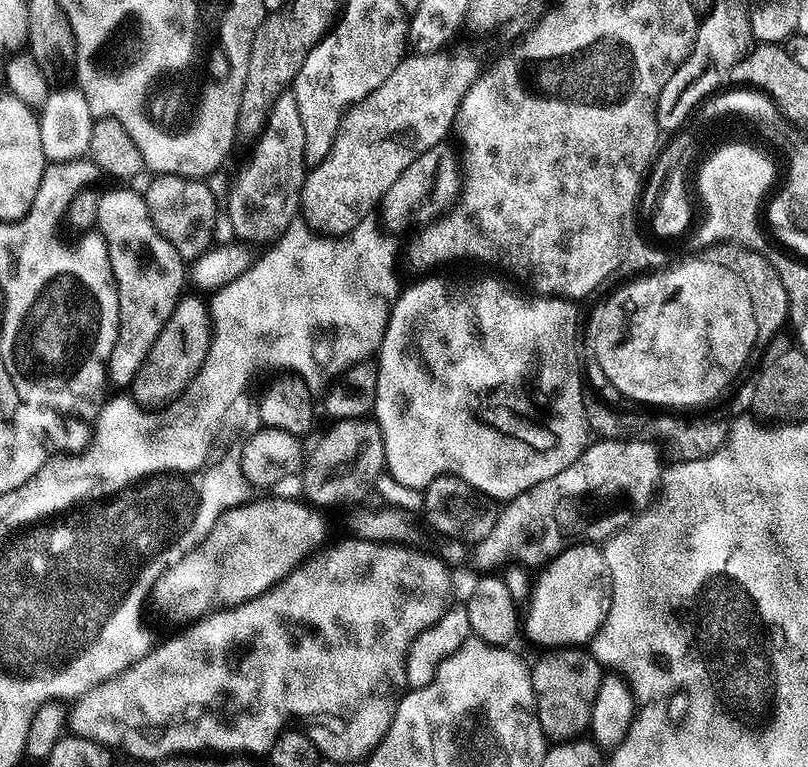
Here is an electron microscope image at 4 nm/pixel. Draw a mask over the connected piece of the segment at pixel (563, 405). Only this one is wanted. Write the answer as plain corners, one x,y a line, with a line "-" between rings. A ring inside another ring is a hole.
436,274
425,275
428,276
425,280
416,280
409,288
407,285
392,301
388,325
384,335
378,340
380,353
374,356
378,386
371,415
382,430
384,467
387,475
392,476
394,482
402,482
402,486
423,490
442,476
456,476
462,482
474,486
482,495
489,496
492,501
507,502
554,478
554,474
562,474
562,470
573,464
590,443
586,399
584,400
583,394
580,393
582,376
577,369
577,373
572,369
572,351
576,348
577,305
558,296
523,296
522,293
515,292
510,285
503,284
492,276
484,276
481,280
456,281
432,275

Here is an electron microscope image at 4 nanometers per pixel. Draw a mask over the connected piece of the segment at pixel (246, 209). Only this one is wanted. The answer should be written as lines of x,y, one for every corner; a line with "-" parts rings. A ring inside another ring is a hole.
285,90
273,103
266,118
265,128
250,149
252,153
249,154
248,161
237,170
236,177
228,188
226,213
230,218
237,241
247,242
252,246
264,243
267,245
269,242
275,242
290,226
290,222
297,219
300,212
300,191
306,175
304,162
306,130
302,130
302,116
298,114
298,106
294,102
291,91

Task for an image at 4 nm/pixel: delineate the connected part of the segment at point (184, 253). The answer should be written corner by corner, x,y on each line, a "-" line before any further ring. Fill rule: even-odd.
156,174
151,178
153,180
149,182
148,189
143,189
142,192
150,210
150,218
158,234
162,234
162,238
166,238
166,242
170,242
174,250
178,250
180,257
186,262
193,262
213,247
215,218
218,213
216,196
208,182
200,178
163,174

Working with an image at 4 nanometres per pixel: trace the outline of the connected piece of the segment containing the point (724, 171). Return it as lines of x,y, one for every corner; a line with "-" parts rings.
743,141
722,143
701,161
694,180
699,203
701,200
704,208
704,218
696,234
698,247
735,242
756,251
767,249
760,228
762,207
775,185
778,170
776,174
773,162
758,148

